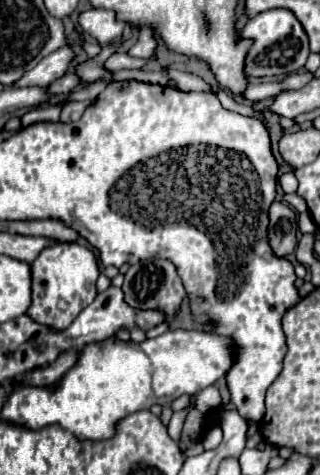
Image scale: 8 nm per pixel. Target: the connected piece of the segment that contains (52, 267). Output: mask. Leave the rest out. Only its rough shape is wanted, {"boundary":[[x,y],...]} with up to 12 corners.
{"boundary":[[57,242],[31,264],[27,314],[67,328],[97,296],[97,258]]}

